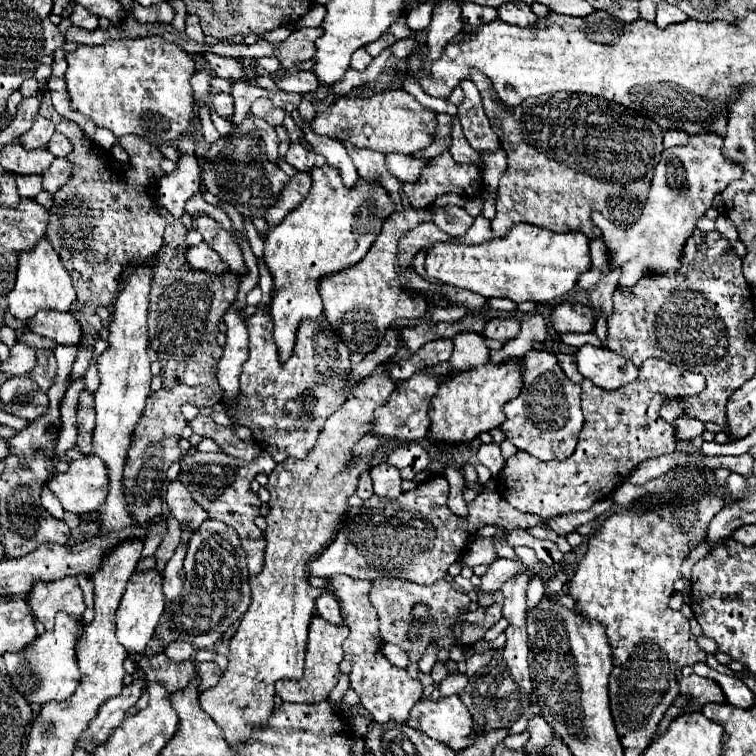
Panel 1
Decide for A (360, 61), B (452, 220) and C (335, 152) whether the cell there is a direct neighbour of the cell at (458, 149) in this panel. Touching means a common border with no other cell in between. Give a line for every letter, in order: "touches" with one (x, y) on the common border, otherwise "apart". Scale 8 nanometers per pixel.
A: apart
B: apart
C: apart

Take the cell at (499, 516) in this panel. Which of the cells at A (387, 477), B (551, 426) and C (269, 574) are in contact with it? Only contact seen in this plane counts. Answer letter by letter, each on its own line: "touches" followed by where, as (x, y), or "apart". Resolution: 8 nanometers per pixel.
A: touches (386, 497)
B: apart
C: touches (329, 542)

